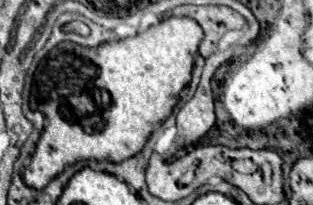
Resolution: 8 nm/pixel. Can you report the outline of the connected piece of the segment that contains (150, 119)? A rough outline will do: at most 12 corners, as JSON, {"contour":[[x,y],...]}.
{"contour":[[170,17],[112,43],[58,43],[24,183],[122,163],[190,83],[202,27]]}

